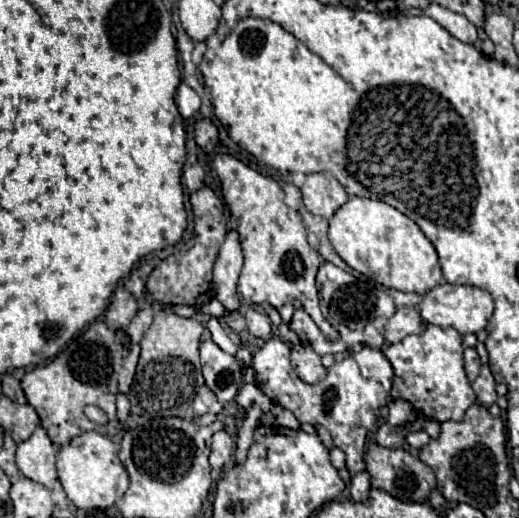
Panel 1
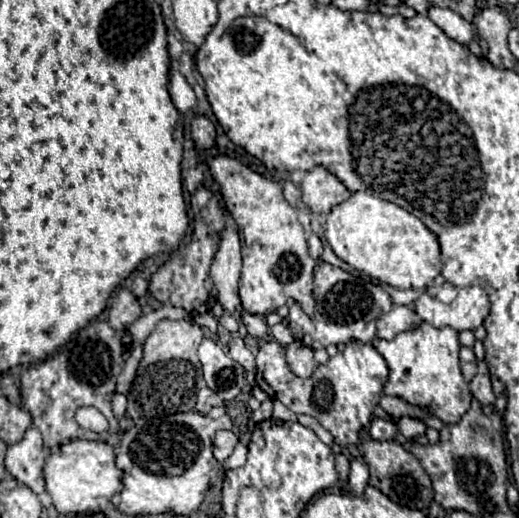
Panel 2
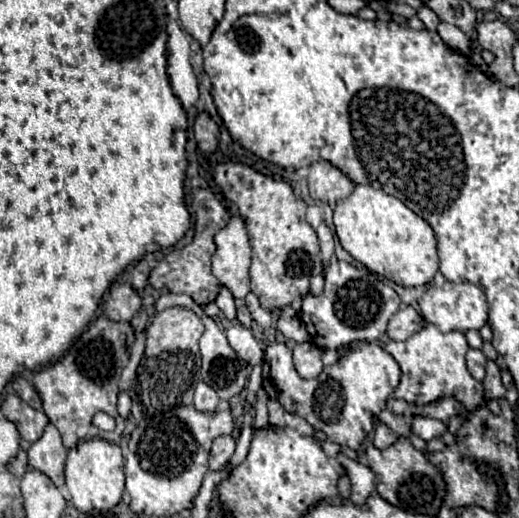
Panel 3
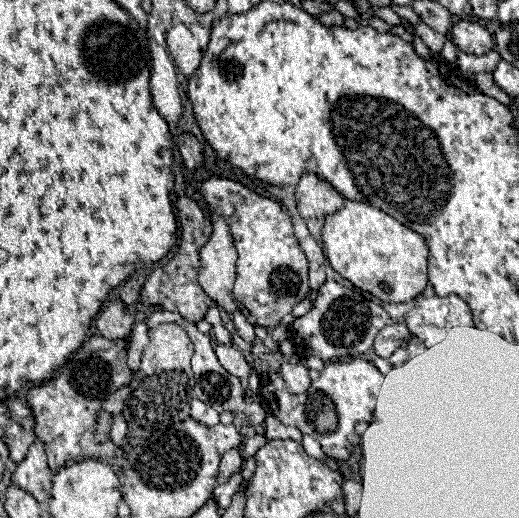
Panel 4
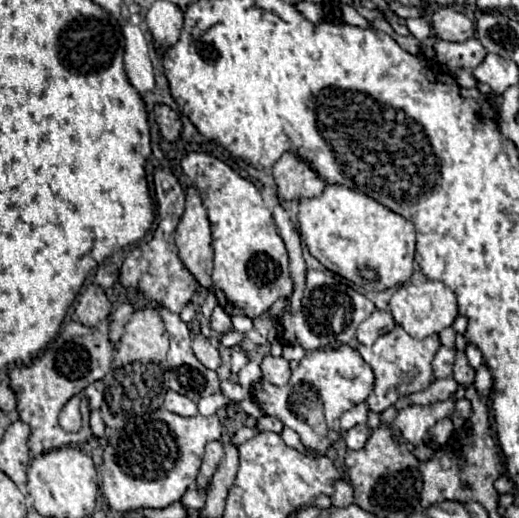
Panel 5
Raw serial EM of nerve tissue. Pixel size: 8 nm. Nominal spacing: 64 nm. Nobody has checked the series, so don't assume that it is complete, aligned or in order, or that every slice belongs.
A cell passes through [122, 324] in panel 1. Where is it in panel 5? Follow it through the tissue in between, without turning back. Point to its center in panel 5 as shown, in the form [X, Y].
[93, 305]

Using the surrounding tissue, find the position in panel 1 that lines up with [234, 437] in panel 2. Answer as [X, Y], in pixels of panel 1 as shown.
[232, 444]

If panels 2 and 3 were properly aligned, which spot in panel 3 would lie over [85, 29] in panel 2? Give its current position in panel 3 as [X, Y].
[83, 28]

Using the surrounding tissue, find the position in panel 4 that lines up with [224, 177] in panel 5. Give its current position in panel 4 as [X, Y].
[246, 196]

